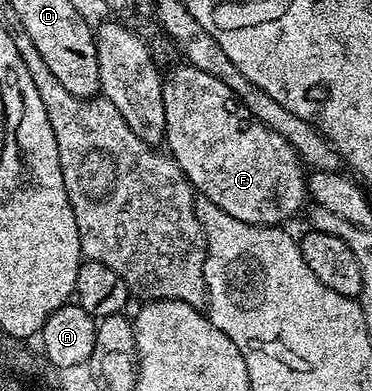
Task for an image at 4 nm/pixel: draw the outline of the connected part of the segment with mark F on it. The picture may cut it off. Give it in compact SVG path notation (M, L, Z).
M186 63L176 64L168 73L163 77L165 145L196 194L217 203L225 215L233 215L233 219L241 219L241 223L282 226L287 223L283 221L298 215L299 208L301 213L303 200L306 202L309 194L305 166L297 151L293 151L277 131L258 121L221 79L205 75L205 71L197 71L197 67Z

